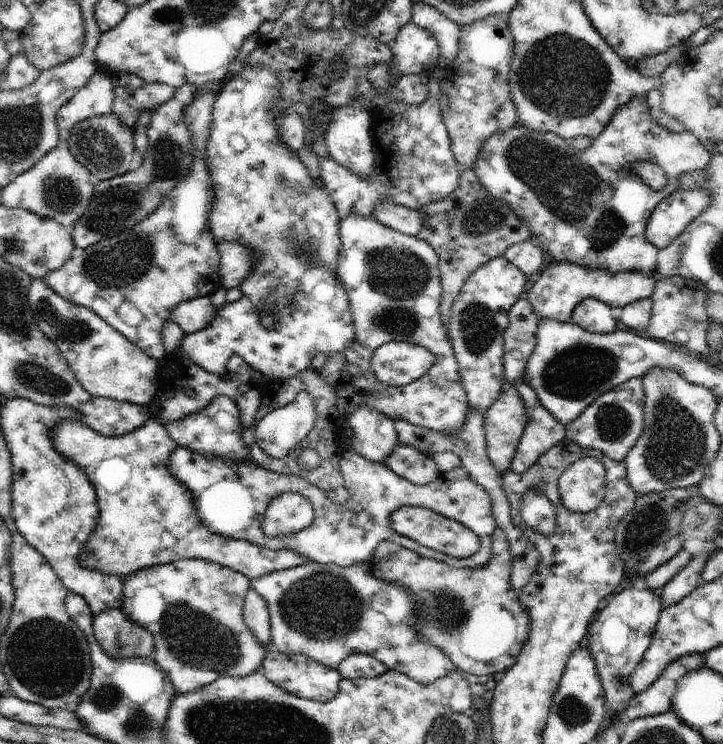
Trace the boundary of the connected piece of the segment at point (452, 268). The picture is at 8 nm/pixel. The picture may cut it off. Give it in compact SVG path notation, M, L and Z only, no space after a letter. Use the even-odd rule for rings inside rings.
M471 168L461 169L459 185L454 192L438 202L430 202L418 210L422 228L416 238L425 240L438 255L442 296L440 314L444 328L450 324L450 307L470 274L490 260L502 256L513 244L524 242L532 236L530 228L510 210L510 206L494 198L478 180Z

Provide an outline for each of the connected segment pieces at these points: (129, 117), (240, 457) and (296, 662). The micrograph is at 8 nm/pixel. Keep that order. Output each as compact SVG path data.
M107 74L115 80L116 98L112 112L122 120L124 126L130 128L136 126L142 112L148 110L153 113L162 104L170 102L170 98L174 98L174 92L178 90L176 85L146 84L136 74Z
M214 396L206 408L194 414L188 414L180 420L166 422L164 428L178 447L190 448L193 452L206 454L206 456L214 454L214 456L228 458L238 464L244 460L248 461L248 452L246 452L248 446L242 440L242 432L245 428L242 428L242 422L240 422L240 410L236 401L230 400L228 396Z
M273 648L264 658L261 671L274 686L279 686L294 696L321 703L330 702L330 699L338 694L339 684L343 679L338 669L328 668L320 662L311 660L306 654L278 652Z

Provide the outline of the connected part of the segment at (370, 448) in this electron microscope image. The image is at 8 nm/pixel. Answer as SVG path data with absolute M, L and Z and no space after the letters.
M358 406L354 410L354 414L350 414L346 420L350 423L350 428L352 428L351 450L354 450L356 454L370 462L386 464L386 458L394 452L394 448L399 443L394 421L380 414L378 410L368 408L368 406Z

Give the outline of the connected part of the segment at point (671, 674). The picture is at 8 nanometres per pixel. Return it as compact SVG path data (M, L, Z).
M689 654L672 662L660 674L660 678L651 684L644 692L634 695L628 702L626 716L633 721L636 718L653 717L664 714L673 706L678 681L690 671L705 666L705 656L702 654Z

